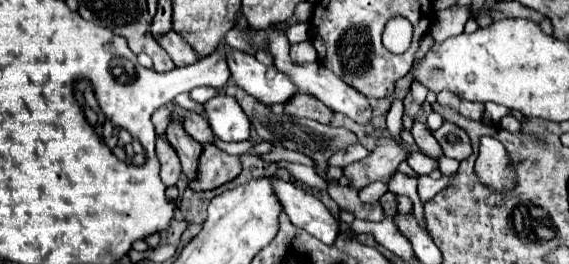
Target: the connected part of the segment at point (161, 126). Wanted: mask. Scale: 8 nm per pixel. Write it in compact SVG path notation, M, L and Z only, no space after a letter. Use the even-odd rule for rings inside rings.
M165 105L165 107L159 107L155 113L153 113L153 125L155 125L155 131L157 135L163 135L167 125L171 123L173 119L173 105Z

